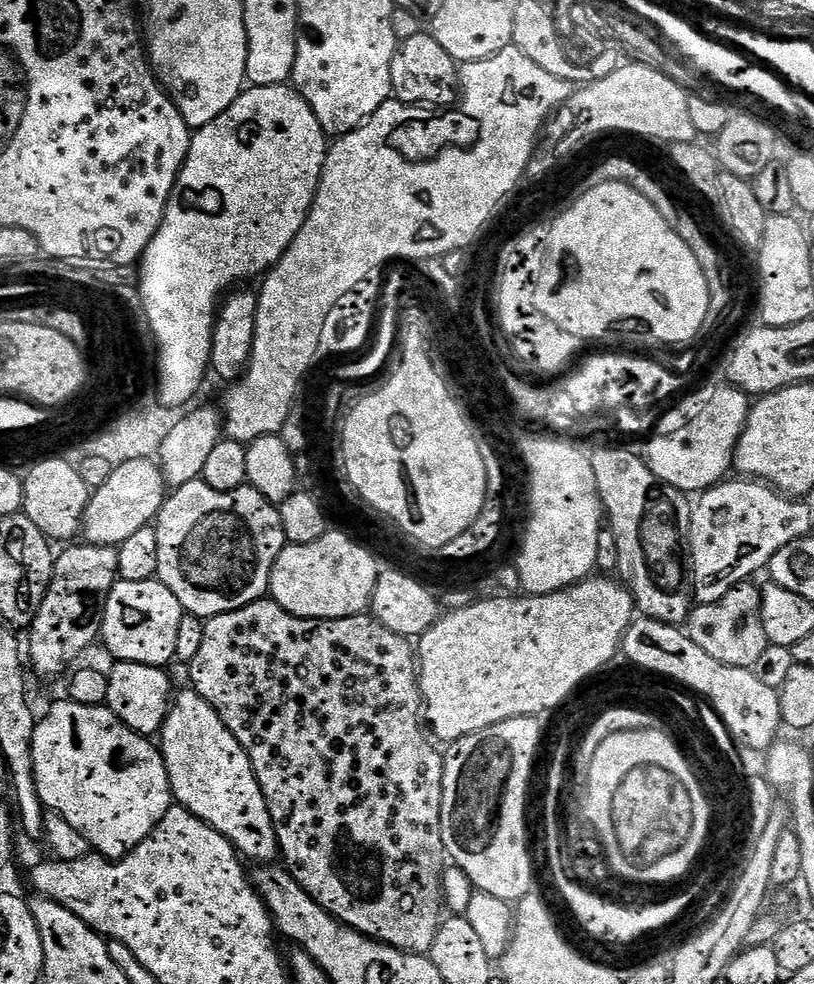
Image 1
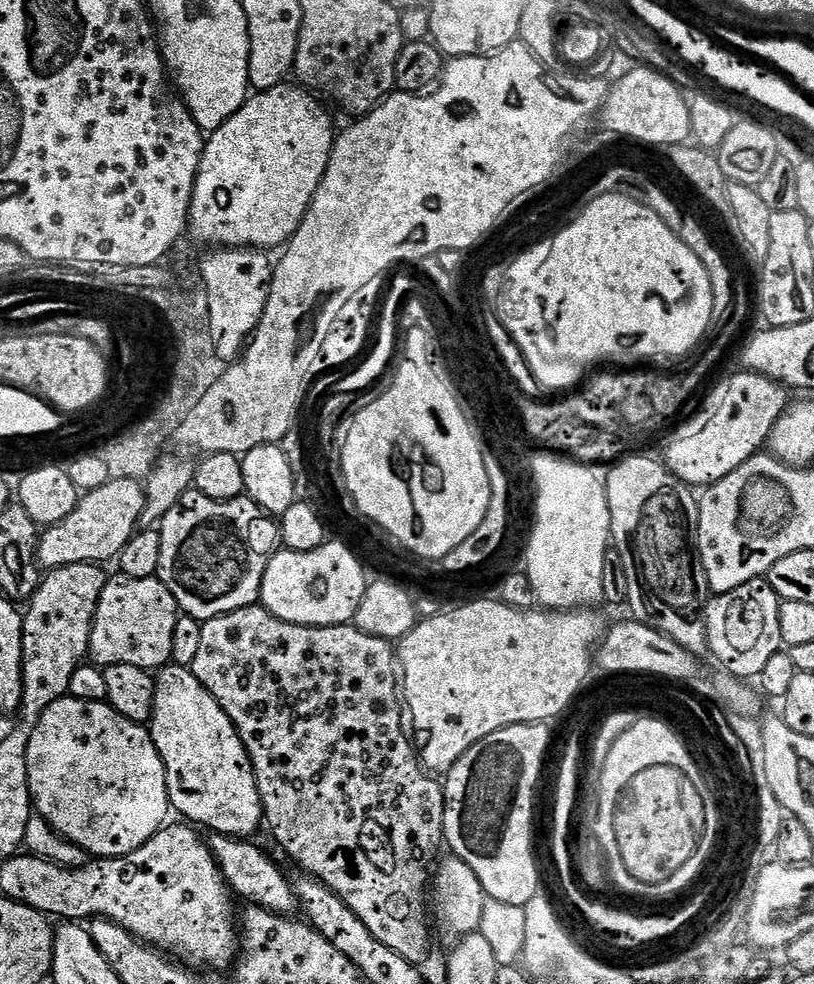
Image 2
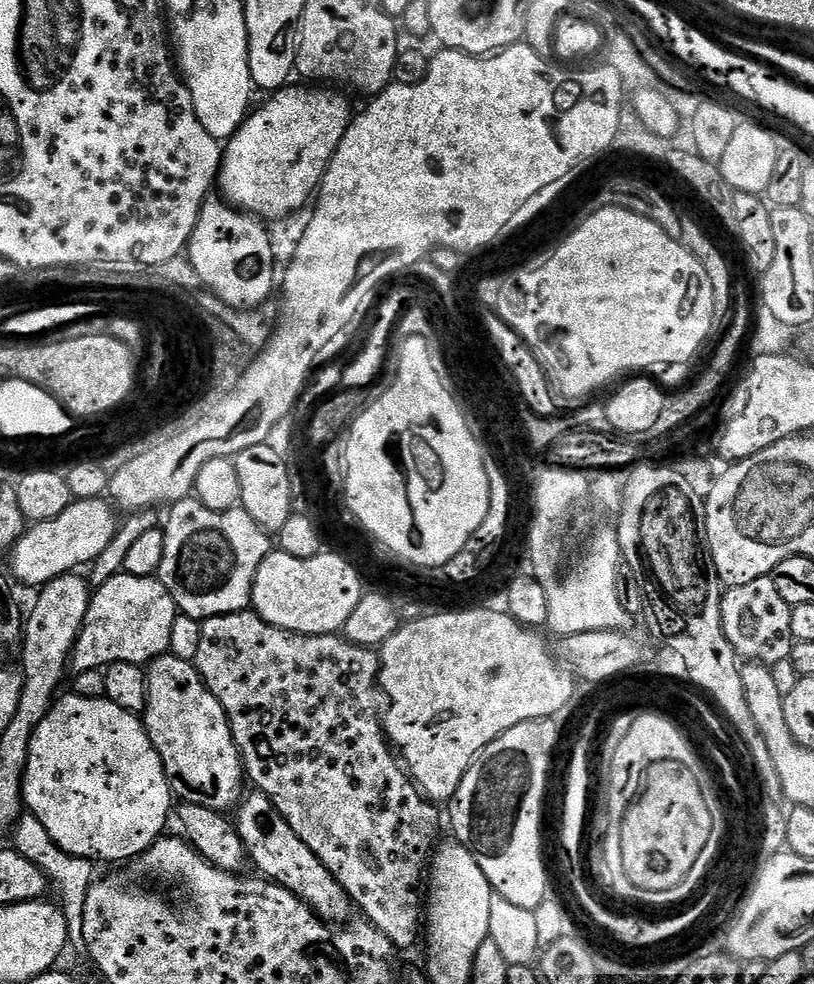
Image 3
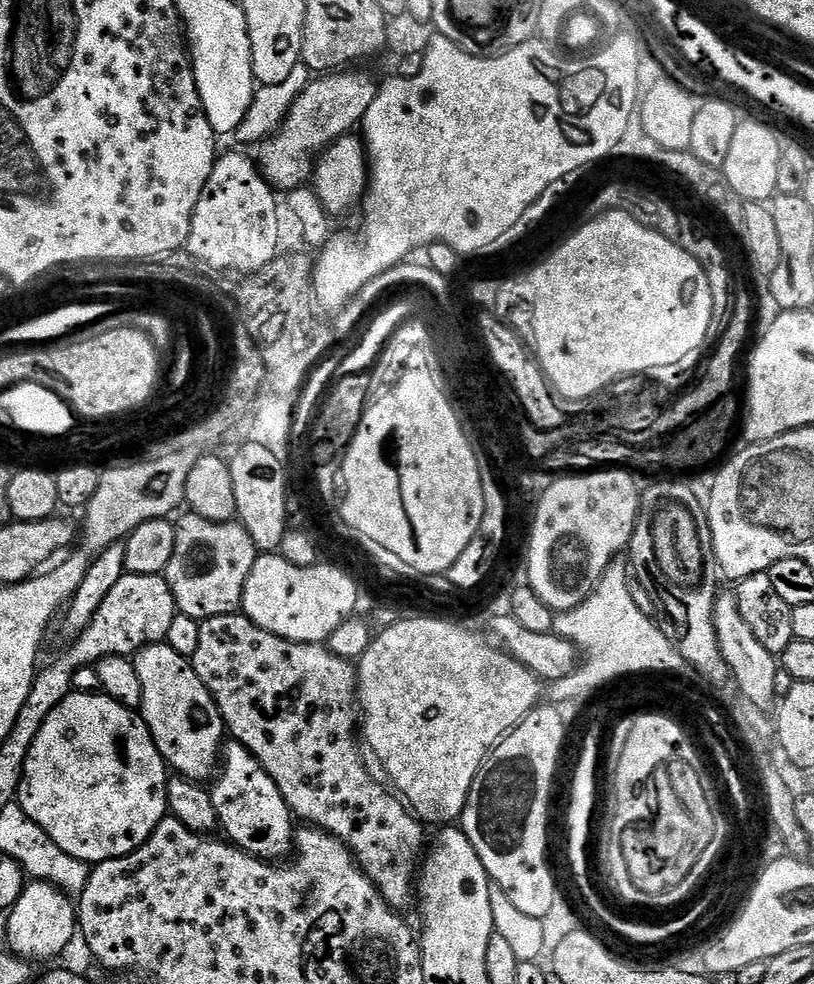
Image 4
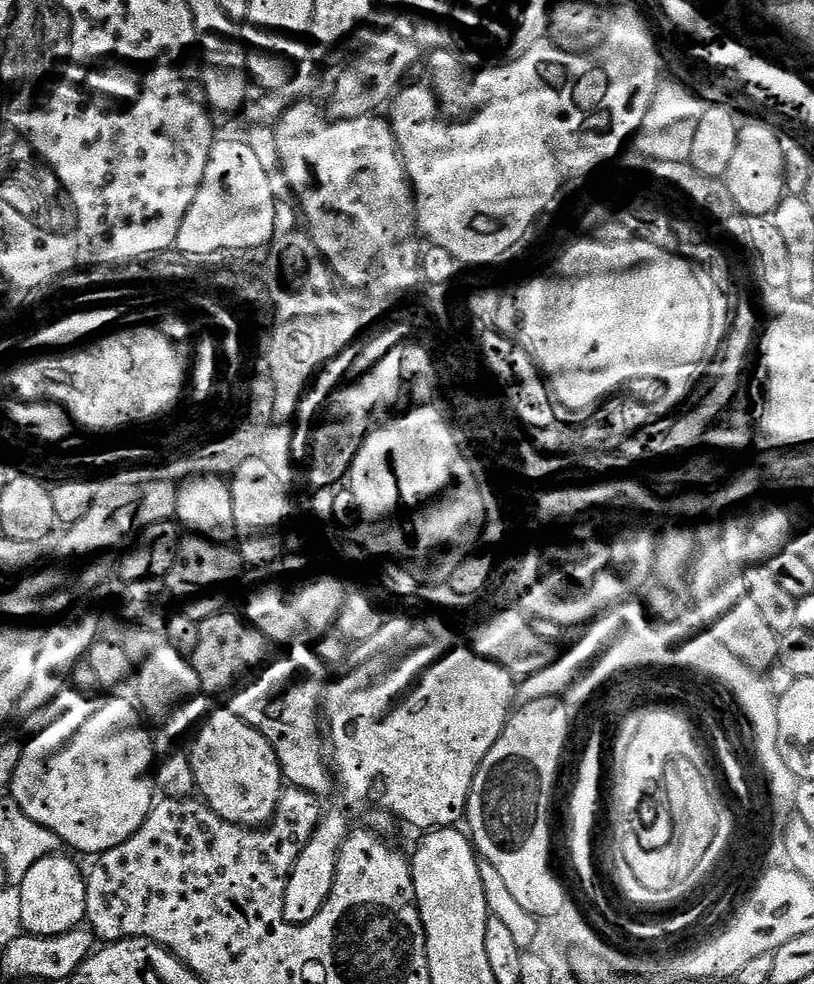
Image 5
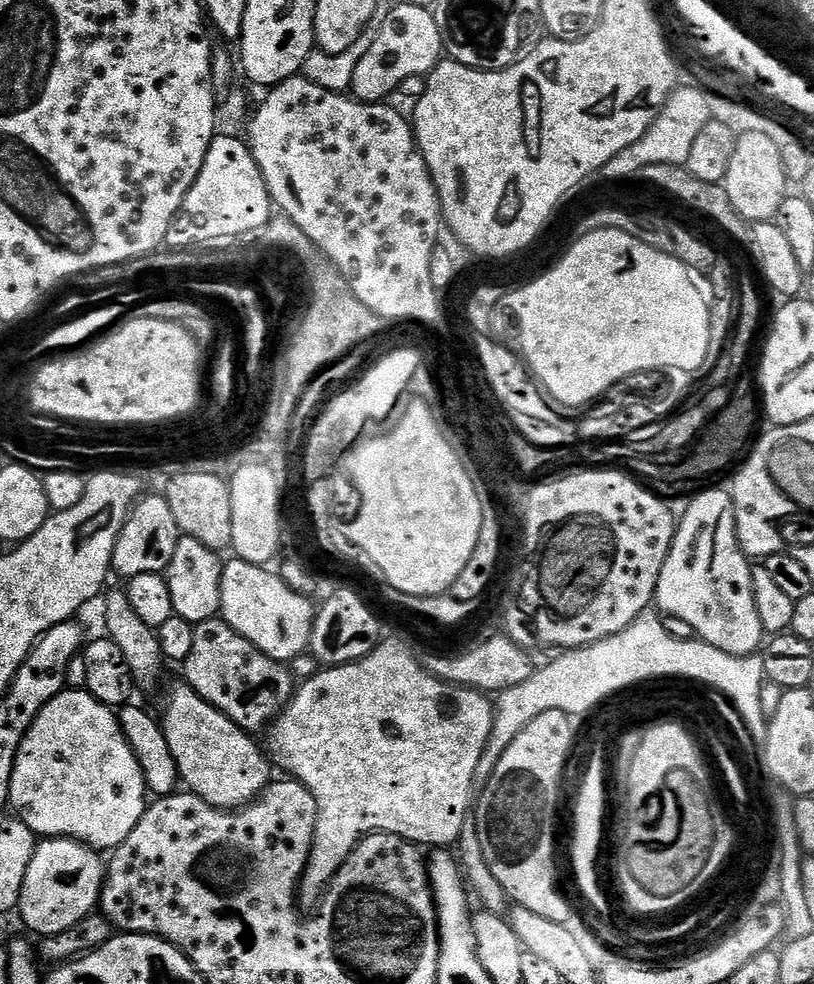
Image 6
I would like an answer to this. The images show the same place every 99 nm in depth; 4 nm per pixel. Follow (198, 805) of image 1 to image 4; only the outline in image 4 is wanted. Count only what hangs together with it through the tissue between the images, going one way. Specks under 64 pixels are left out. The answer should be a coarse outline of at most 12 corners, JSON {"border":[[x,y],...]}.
{"border":[[187,656],[134,657],[139,711],[175,775],[208,782],[224,719]]}

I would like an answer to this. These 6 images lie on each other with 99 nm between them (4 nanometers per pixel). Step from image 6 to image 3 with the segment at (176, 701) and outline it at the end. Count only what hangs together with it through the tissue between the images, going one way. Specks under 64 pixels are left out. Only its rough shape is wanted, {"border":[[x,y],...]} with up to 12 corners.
{"border":[[265,792],[234,823],[251,867],[325,922],[354,912]]}

